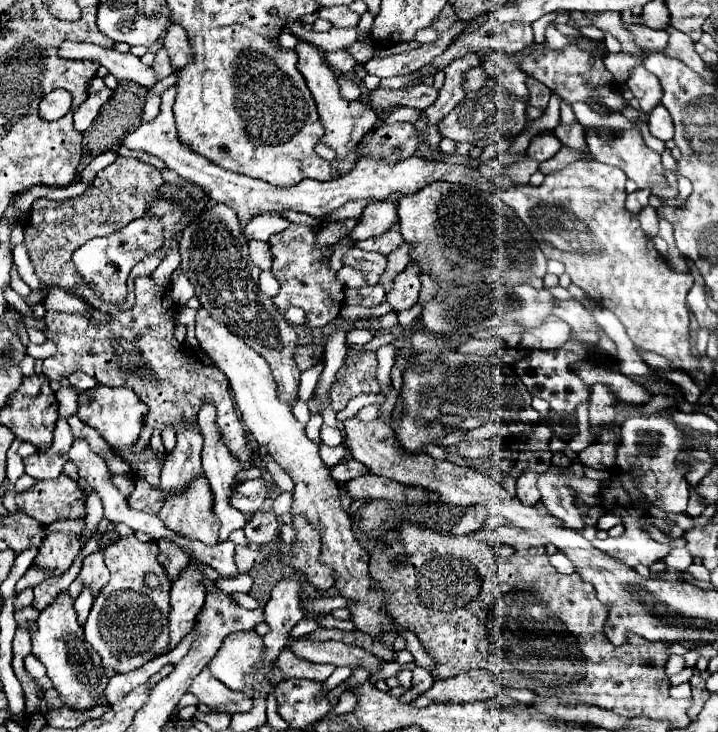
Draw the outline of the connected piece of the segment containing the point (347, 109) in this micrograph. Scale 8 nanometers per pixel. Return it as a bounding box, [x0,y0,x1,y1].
[295,42,377,176]

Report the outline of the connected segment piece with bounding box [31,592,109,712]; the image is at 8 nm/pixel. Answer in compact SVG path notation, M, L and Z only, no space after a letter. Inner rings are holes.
M63 592L61 598L51 602L37 620L37 632L31 636L31 654L37 656L47 668L47 676L57 688L63 704L73 712L87 712L95 706L109 706L107 700L101 700L107 688L107 674L101 666L99 654L83 636L83 628L77 624L73 600L69 592Z

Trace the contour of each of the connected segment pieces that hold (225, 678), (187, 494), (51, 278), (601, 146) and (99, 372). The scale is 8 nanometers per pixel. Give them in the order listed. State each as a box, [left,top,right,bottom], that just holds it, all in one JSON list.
[[209,630,263,690],[159,476,219,546],[23,156,165,314],[587,128,667,190],[43,276,253,468]]

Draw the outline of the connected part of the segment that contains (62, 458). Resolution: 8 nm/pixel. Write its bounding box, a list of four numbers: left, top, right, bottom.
[23,420,73,480]

